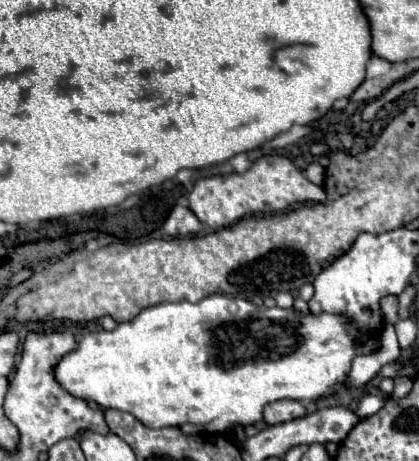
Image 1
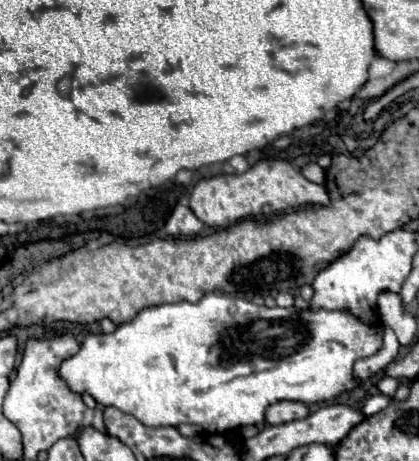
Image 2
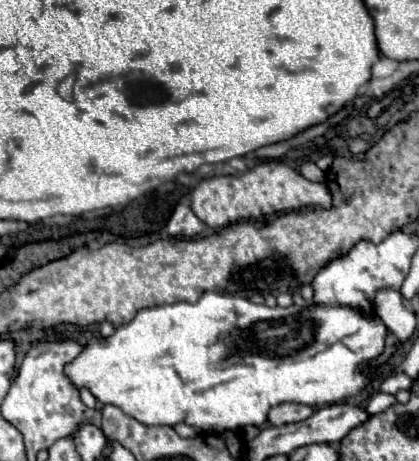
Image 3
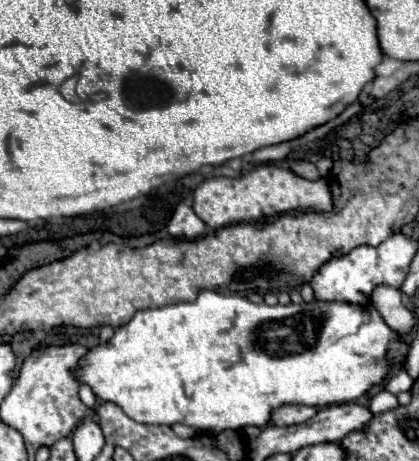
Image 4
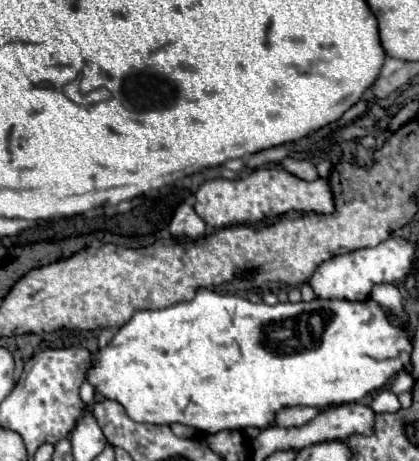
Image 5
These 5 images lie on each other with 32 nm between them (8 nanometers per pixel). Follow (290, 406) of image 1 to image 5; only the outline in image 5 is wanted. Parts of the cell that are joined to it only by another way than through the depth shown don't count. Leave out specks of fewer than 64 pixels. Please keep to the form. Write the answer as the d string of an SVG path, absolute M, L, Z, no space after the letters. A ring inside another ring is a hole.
M292 406L292 408L284 408L278 412L276 416L276 426L284 426L284 428L298 428L308 424L310 420L314 420L320 414L318 408L310 408L310 406Z

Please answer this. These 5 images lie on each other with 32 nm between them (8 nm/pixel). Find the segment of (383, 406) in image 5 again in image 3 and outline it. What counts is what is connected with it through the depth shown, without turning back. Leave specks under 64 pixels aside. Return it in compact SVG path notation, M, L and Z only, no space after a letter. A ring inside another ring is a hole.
M378 392L376 396L372 396L366 404L366 412L368 414L378 414L378 412L384 412L386 408L390 408L392 404L396 404L396 398L392 394L384 394L384 392Z

